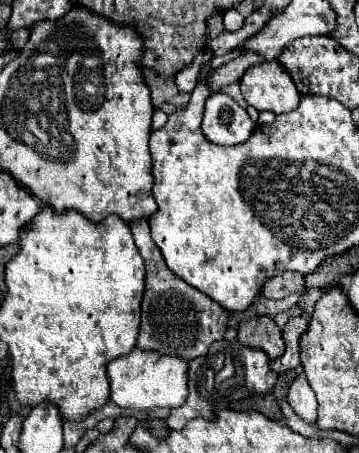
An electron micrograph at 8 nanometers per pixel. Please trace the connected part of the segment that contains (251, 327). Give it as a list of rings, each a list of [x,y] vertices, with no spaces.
[[[253,317],[239,325],[237,339],[245,347],[261,349],[269,355],[269,359],[279,359],[285,351],[285,343],[281,337],[281,329],[275,325],[271,317]]]

